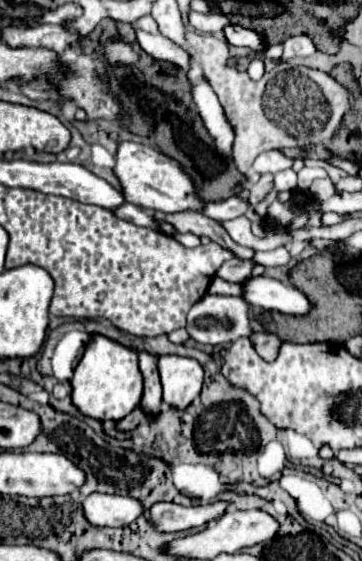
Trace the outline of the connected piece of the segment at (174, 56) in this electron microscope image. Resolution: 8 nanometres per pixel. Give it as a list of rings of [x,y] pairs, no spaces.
[[[135,30],[135,36],[137,36],[137,44],[155,60],[161,60],[161,62],[169,62],[177,68],[183,68],[187,70],[189,68],[189,54],[177,46],[175,42],[171,42],[169,38],[161,36],[161,34],[149,34],[145,30]]]

